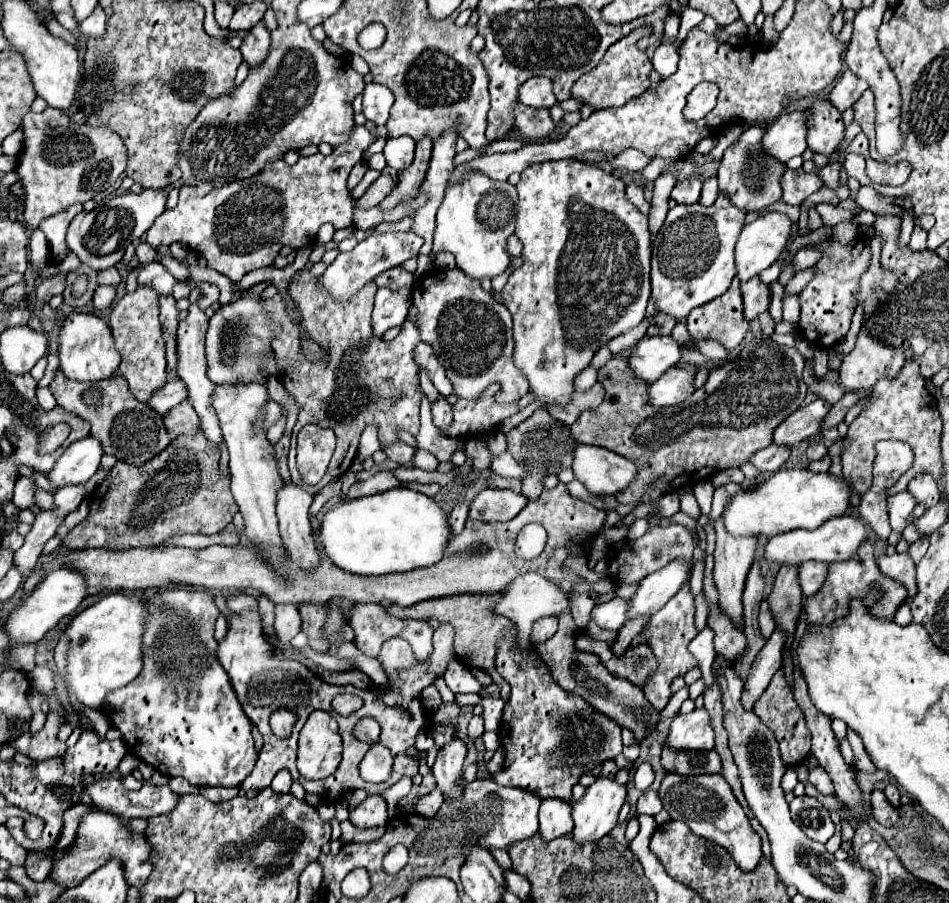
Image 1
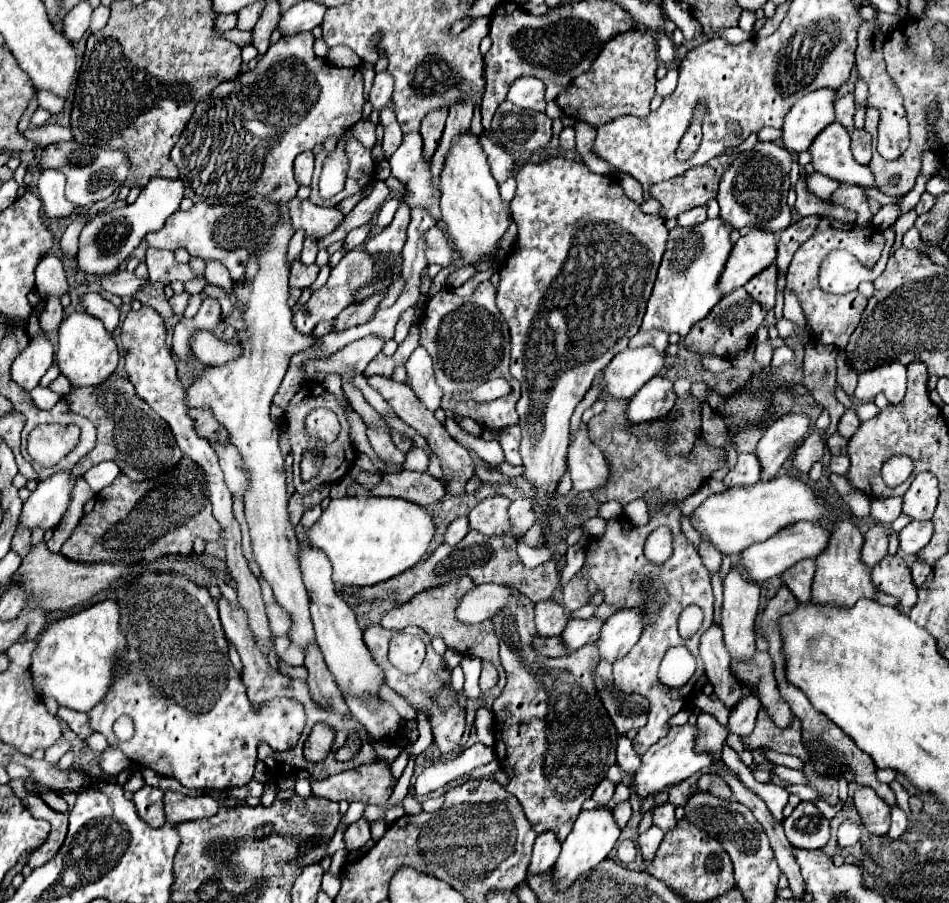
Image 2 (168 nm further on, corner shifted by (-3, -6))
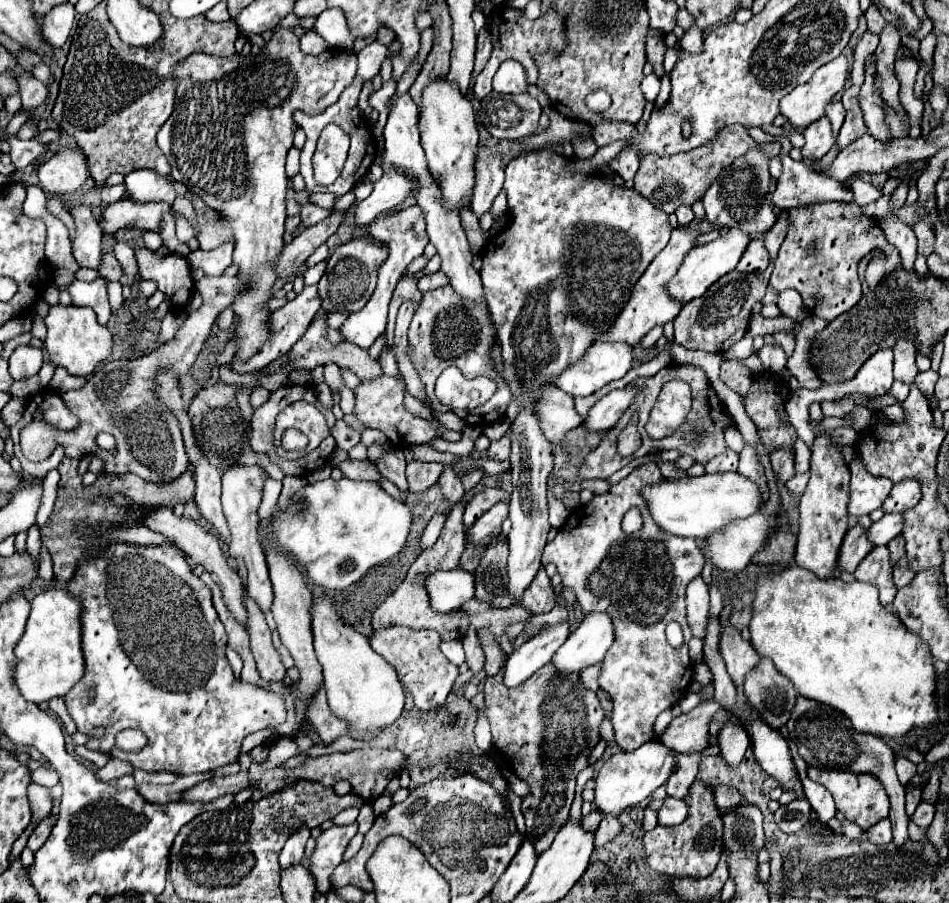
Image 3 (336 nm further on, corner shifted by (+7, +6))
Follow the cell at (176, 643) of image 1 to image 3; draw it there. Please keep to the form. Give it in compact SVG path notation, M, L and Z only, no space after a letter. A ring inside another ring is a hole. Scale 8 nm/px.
M112 542L108 548L104 550L92 550L86 560L82 560L82 564L78 566L74 578L68 582L66 590L70 594L74 594L74 598L80 600L82 604L82 654L84 654L84 676L82 680L78 680L70 692L64 696L68 714L72 716L72 720L76 722L76 728L82 734L88 734L92 728L96 726L104 726L106 728L106 736L104 740L96 740L96 738L88 738L90 746L96 746L98 752L110 752L112 758L120 758L130 762L134 768L142 768L148 772L174 772L178 776L182 774L194 774L194 772L210 772L216 770L224 764L236 762L240 756L240 746L246 734L268 728L268 726L276 726L282 724L286 720L286 708L284 708L284 700L264 688L258 688L254 684L246 684L246 682L238 682L232 676L232 668L226 660L226 630L222 626L222 622L218 620L218 614L212 606L212 594L210 588L192 574L184 554L178 548L172 548L170 544L162 544L162 546L138 546L138 544L124 544L124 542ZM124 728L138 728L148 736L148 746L140 752L124 752L118 750L114 744L114 736L124 730Z

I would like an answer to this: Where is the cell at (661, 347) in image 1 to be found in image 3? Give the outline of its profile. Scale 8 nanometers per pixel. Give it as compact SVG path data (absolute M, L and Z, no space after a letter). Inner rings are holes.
M594 342L576 364L572 364L570 368L566 368L558 376L554 376L554 386L558 386L560 390L564 390L566 394L570 394L574 398L576 396L590 396L596 390L600 390L604 384L622 378L630 370L630 360L632 360L632 348L628 344Z

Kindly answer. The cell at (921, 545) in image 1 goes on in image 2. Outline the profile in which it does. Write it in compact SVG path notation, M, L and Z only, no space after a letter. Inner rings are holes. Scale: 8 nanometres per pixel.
M916 560L914 562L914 566L912 566L912 580L914 580L914 584L920 588L922 586L922 582L926 580L926 576L930 574L930 566L924 562L924 560Z

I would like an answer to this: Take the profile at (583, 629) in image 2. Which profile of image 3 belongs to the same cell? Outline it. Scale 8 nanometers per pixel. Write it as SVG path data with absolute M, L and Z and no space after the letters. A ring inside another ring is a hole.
M562 622L550 628L544 628L538 636L524 642L518 650L514 650L504 666L502 682L508 688L520 686L524 680L528 680L538 668L546 666L554 652L566 642L566 636L570 634L570 622Z

